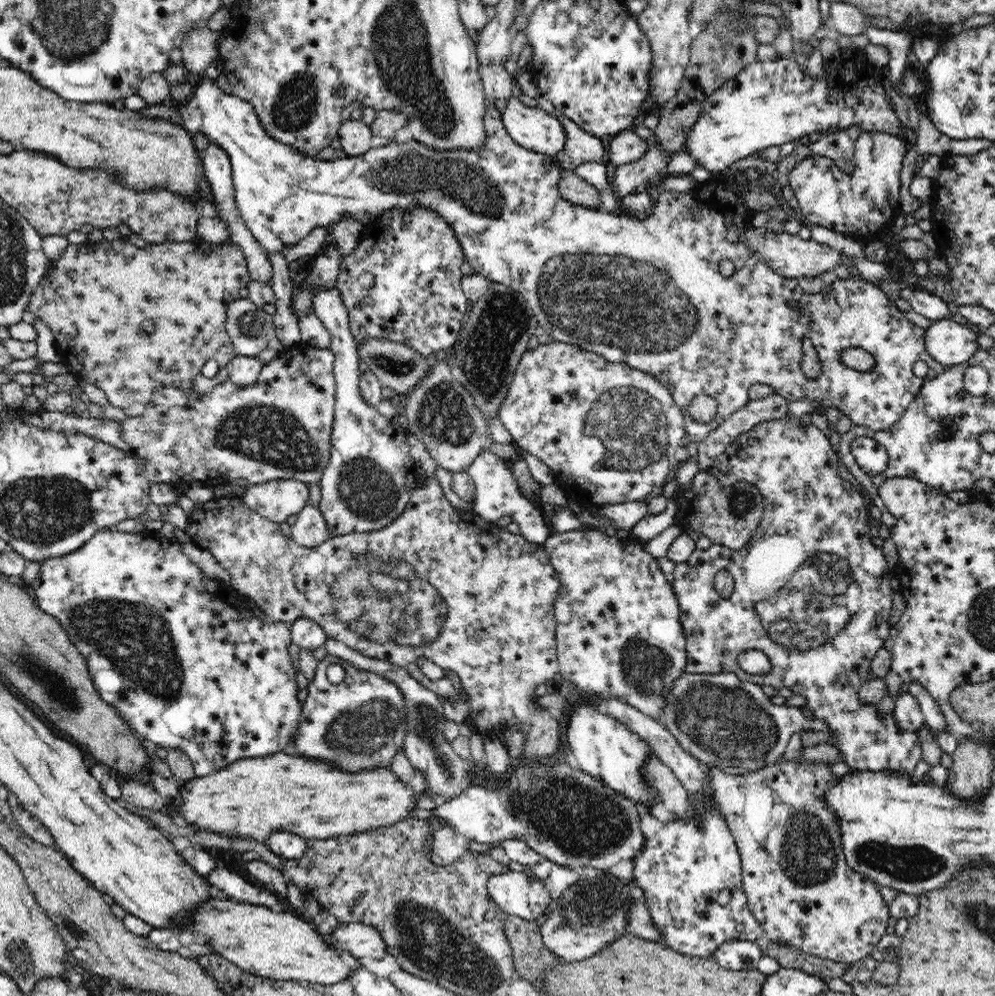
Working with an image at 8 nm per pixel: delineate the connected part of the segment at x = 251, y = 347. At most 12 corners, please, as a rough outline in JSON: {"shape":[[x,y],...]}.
{"shape":[[249,298],[228,306],[235,353],[257,357],[277,339],[271,314]]}

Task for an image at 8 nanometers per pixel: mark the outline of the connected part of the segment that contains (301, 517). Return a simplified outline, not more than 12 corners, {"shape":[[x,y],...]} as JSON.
{"shape":[[309,503],[290,530],[293,541],[317,547],[331,537],[324,515]]}

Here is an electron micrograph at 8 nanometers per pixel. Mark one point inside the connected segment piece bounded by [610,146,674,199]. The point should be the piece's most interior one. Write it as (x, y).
(624, 179)

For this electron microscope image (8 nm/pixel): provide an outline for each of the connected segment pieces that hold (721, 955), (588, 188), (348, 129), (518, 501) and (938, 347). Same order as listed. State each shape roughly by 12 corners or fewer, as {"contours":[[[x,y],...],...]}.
{"contours":[[[728,941],[713,956],[720,966],[756,969],[755,942]],[[561,168],[559,194],[572,205],[601,209],[599,191]],[[361,119],[342,121],[341,152],[361,155],[372,148],[373,132]],[[492,452],[467,469],[472,510],[489,523],[511,516],[543,545],[552,533],[539,498],[524,497]],[[951,319],[925,329],[925,347],[944,366],[965,363],[978,330]]]}

